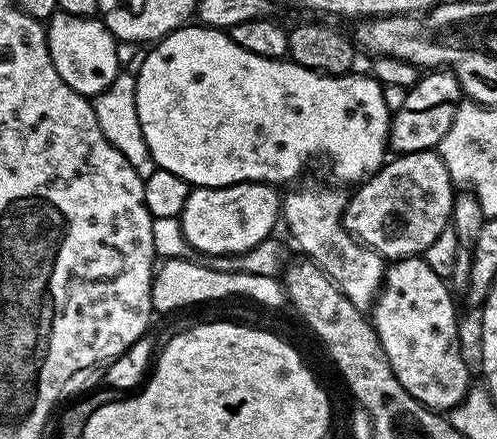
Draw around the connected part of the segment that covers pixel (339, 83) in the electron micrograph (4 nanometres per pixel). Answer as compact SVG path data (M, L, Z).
M188 23L182 29L174 29L172 33L154 42L148 49L151 50L144 55L143 62L135 73L137 119L141 119L141 131L145 135L145 143L149 143L149 151L153 155L156 166L165 171L173 171L173 175L185 179L192 187L225 188L227 185L243 182L263 182L274 187L282 187L281 185L293 180L302 171L303 164L310 157L324 157L331 164L331 173L336 177L334 178L336 182L362 183L385 164L385 158L389 153L393 109L392 106L387 106L386 95L388 94L384 86L370 75L362 77L359 71L352 71L344 73L341 77L331 77L327 73L318 73L301 67L296 61L290 59L281 61L265 59L261 55L253 55L253 51L245 51L245 47L237 47L237 43L233 43L233 39L224 30L213 29L202 23Z

